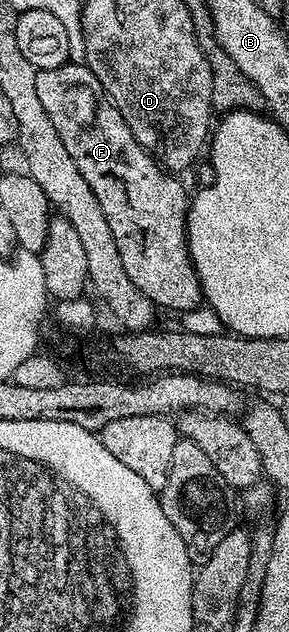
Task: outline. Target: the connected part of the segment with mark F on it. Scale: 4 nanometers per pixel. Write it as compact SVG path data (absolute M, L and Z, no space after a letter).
M68 63L38 70L37 96L41 98L53 127L57 127L61 143L65 143L69 155L73 155L77 171L81 171L93 195L97 195L97 203L101 203L101 211L105 211L109 231L113 231L113 243L117 243L121 264L129 279L133 279L135 286L160 310L200 308L203 288L199 286L199 276L195 274L195 265L187 250L189 193L183 190L182 183L175 178L178 176L164 169L145 147L141 147L141 143L137 143L133 131L129 131L129 123L121 119L121 111L117 111L115 104L108 99L97 75L93 75L86 64Z

